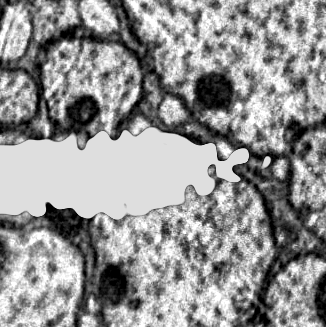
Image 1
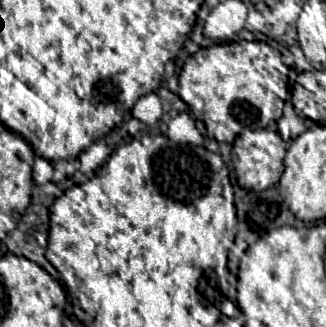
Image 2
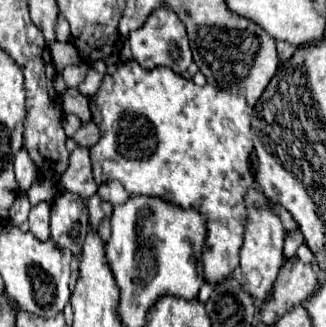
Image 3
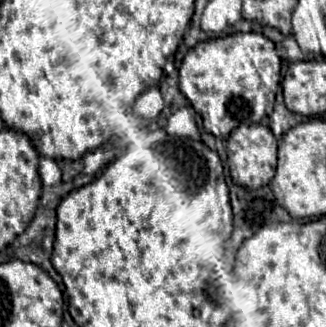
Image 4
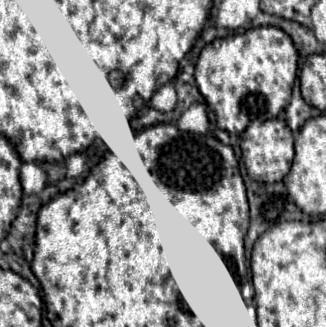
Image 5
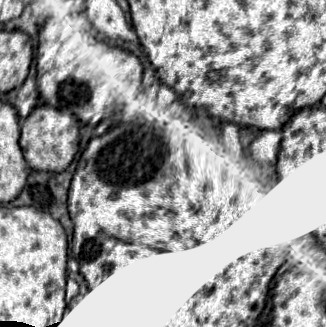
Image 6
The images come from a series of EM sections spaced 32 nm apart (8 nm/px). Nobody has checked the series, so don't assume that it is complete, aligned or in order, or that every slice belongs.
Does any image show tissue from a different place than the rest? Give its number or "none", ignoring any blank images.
3

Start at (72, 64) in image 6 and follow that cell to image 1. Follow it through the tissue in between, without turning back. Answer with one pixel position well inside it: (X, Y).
(90, 85)

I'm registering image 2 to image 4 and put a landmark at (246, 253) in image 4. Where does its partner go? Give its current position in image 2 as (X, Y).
(249, 261)

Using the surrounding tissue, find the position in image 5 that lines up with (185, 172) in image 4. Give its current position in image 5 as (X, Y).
(200, 169)

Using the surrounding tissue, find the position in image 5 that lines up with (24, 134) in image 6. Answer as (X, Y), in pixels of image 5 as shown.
(290, 144)

